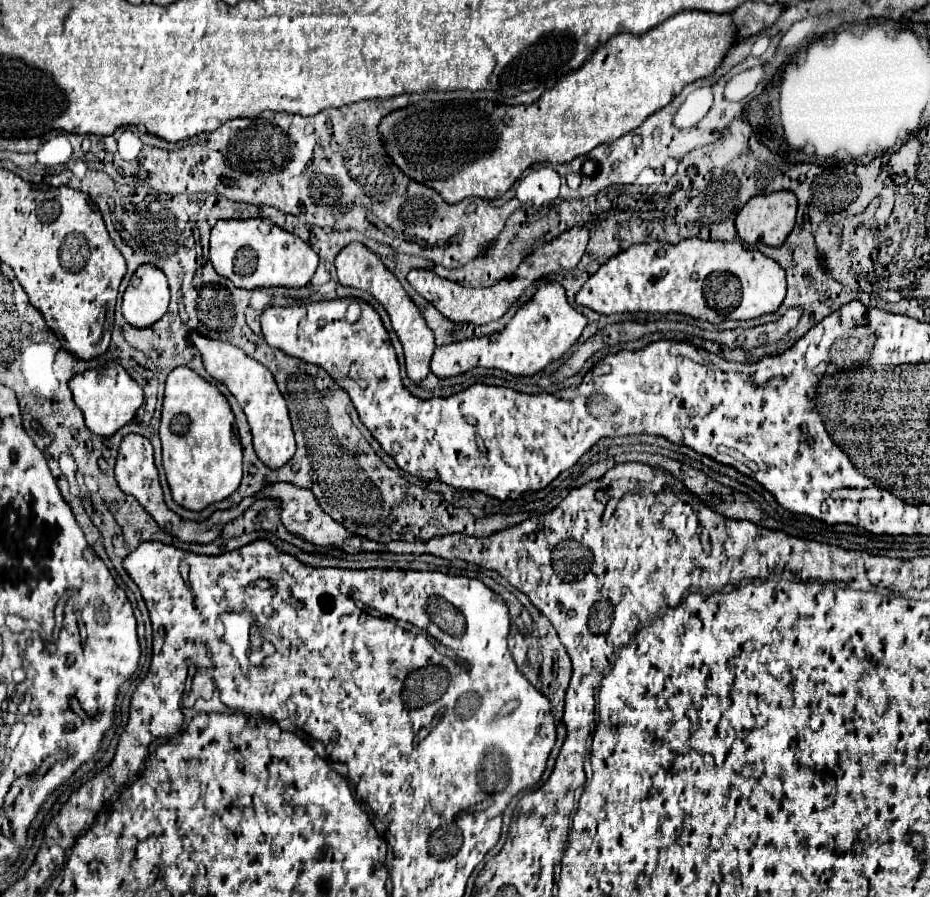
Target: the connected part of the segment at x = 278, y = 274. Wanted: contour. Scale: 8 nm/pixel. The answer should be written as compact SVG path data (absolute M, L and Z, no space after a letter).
M265 218L219 220L211 230L209 260L219 276L229 278L237 288L245 290L269 286L303 288L319 264L319 256L315 256L315 250L307 242Z

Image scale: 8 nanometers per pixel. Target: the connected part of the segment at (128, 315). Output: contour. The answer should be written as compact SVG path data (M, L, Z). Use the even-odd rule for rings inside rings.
M141 266L123 294L121 312L131 326L149 328L167 312L167 304L169 286L165 274L155 266Z

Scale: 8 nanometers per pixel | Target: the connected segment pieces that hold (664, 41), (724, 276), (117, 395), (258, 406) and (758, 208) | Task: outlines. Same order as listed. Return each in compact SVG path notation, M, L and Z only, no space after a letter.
M679 12L675 14L671 20L665 20L663 24L659 24L659 28L653 28L651 32L643 34L643 36L631 36L631 32L623 32L619 36L611 36L611 40L599 48L591 60L587 60L587 64L583 64L583 68L577 68L575 72L569 72L567 76L563 76L561 80L555 82L555 86L551 90L545 90L537 102L533 104L523 104L523 106L507 106L507 104L497 104L497 102L491 102L491 100L471 100L471 102L431 102L431 100L421 100L417 104L411 104L407 108L399 108L395 112L389 112L381 124L379 124L379 138L383 140L383 146L385 146L385 152L387 156L395 162L395 166L399 170L403 170L405 176L409 176L411 180L415 182L423 182L427 184L429 188L435 188L435 192L439 192L443 196L445 202L449 204L455 204L455 202L461 202L463 198L467 196L477 196L477 198L487 198L487 200L493 200L493 198L499 198L503 196L513 184L515 180L527 170L531 168L533 164L539 164L539 162L549 162L549 164L563 164L563 162L571 162L573 158L577 156L583 156L587 152L591 152L595 146L599 144L605 144L605 142L613 142L621 136L625 136L627 132L631 132L633 128L637 128L647 116L651 116L655 110L667 106L687 84L699 80L699 78L707 78L711 76L723 56L729 52L729 48L733 46L733 40L735 40L735 24L731 22L731 16L727 14L714 14L708 12Z
M699 238L681 240L679 244L649 242L637 244L605 262L577 292L575 300L599 314L623 314L623 312L679 312L697 320L723 322L723 320L753 320L761 314L773 314L781 306L787 294L783 268L763 256L759 250L745 250L741 242L703 242Z
M115 364L115 376L107 376L103 374L103 370L105 366L99 370L87 370L85 374L73 376L69 388L73 392L75 404L81 408L85 416L87 428L97 436L113 436L119 428L133 420L135 412L143 404L143 390L119 364Z
M195 334L193 344L199 348L199 352L203 356L205 370L217 382L223 382L229 388L229 392L237 398L239 406L243 408L243 412L247 416L247 424L253 434L253 448L255 448L259 460L273 470L285 466L295 454L295 438L293 438L293 430L291 430L291 418L289 418L287 404L285 404L271 372L263 364L249 358L243 350L239 350L237 346L233 346L229 342L209 340L209 338Z
M781 190L775 194L767 194L767 196L753 196L743 206L743 210L739 210L735 218L735 228L737 228L739 238L749 244L763 242L769 246L781 246L795 226L795 214L797 214L797 198L793 192Z

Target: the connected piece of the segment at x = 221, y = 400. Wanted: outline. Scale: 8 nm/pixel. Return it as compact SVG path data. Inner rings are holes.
M183 366L167 376L159 438L163 446L163 470L175 504L201 512L229 498L241 482L243 448L233 432L235 416L225 396L195 370Z

